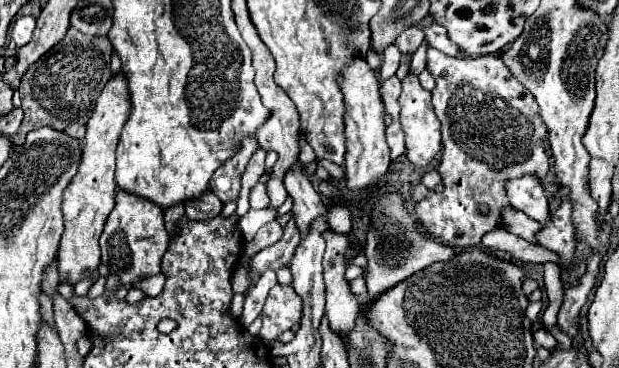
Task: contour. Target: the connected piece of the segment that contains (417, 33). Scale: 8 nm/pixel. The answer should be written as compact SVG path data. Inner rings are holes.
M407 27L395 41L395 45L401 49L401 53L413 53L423 41L423 29L421 27Z

